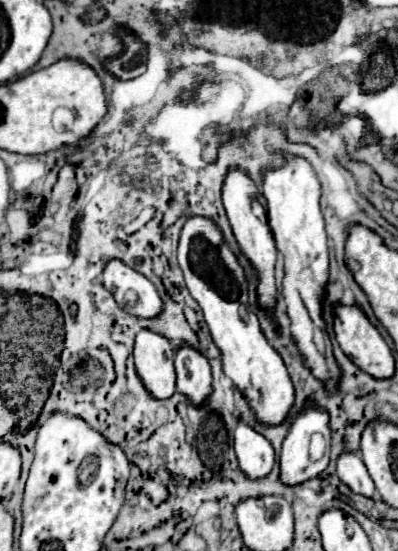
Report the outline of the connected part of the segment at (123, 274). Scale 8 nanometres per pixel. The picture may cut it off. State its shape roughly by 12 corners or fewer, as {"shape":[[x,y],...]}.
{"shape":[[120,259],[106,263],[102,283],[130,315],[162,309],[152,281]]}

